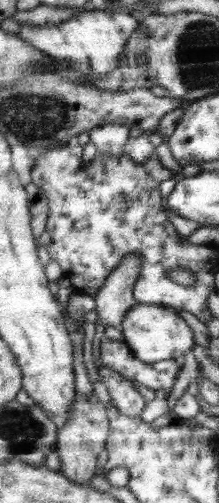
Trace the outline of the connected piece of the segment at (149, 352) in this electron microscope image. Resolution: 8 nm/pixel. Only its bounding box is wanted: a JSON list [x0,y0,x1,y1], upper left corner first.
[119,303,195,363]

